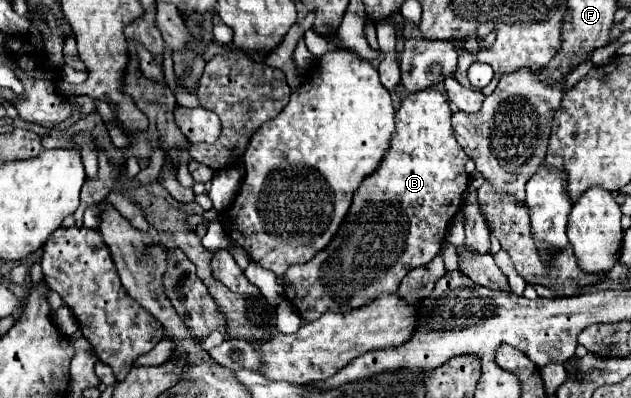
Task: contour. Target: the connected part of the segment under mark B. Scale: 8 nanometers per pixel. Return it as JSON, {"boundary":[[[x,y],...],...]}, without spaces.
{"boundary":[[[426,88],[402,100],[392,146],[378,170],[356,190],[338,234],[322,254],[286,274],[286,298],[304,322],[324,312],[350,312],[382,292],[396,292],[410,270],[426,266],[440,252],[470,180],[464,170],[468,156],[454,138],[450,116],[448,100],[438,90]]]}

